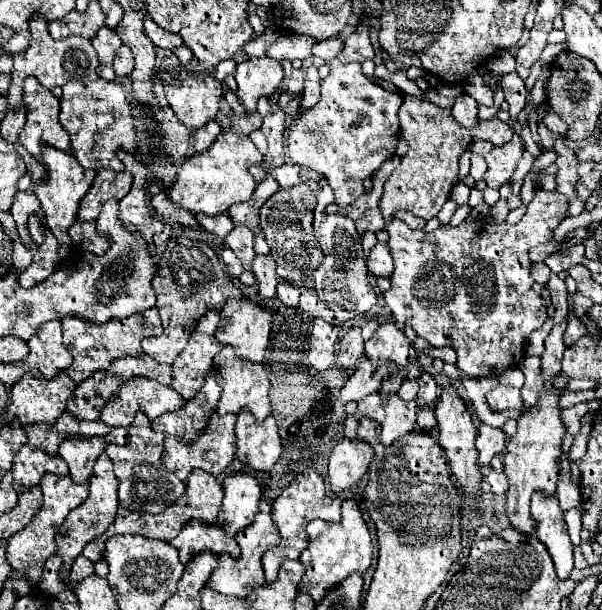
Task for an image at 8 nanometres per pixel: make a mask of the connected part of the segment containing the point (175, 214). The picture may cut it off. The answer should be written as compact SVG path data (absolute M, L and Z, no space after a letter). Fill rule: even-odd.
M150 183L148 189L152 191L152 207L162 217L162 221L166 221L166 223L184 223L188 227L198 229L198 221L194 221L194 215L186 213L184 209L176 207L174 203L170 203L166 193L160 187L156 187L156 183Z

